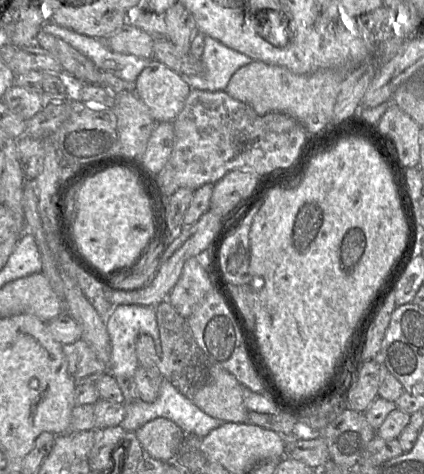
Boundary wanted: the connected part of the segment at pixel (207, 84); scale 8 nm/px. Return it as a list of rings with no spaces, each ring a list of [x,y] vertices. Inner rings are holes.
[[[205,36],[201,61],[204,64],[204,74],[185,77],[186,81],[191,89],[215,92],[225,91],[234,72],[253,60],[216,39]]]

